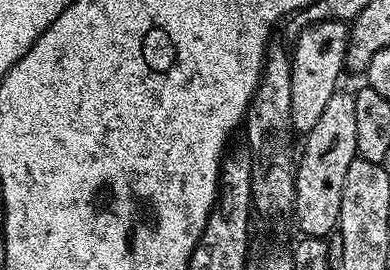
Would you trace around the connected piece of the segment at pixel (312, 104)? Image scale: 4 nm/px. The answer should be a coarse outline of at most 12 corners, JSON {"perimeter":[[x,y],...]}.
{"perimeter":[[348,21],[313,22],[291,50],[294,131],[315,128],[347,70]]}

